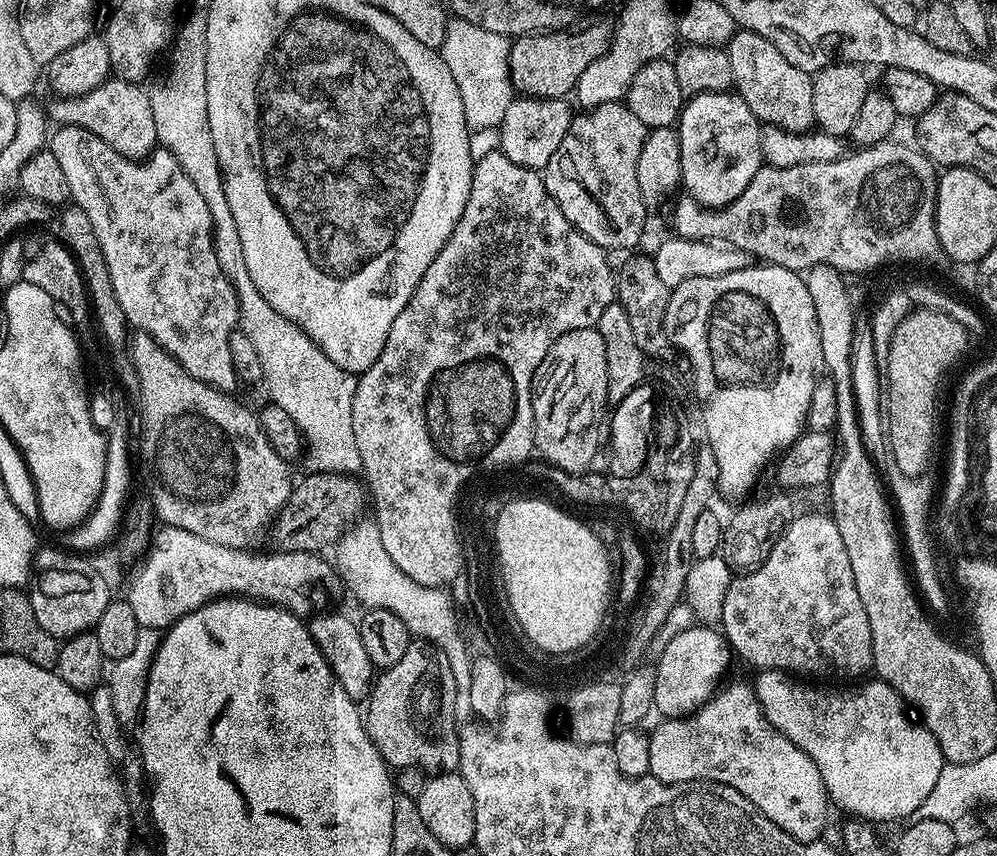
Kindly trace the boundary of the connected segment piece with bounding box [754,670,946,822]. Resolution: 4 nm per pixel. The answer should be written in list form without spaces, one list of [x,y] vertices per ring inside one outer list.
[[[764,670],[757,676],[760,677],[754,680],[754,687],[766,718],[818,766],[828,799],[835,807],[837,804],[849,817],[873,822],[896,820],[899,816],[912,818],[919,813],[922,802],[926,802],[930,790],[934,790],[946,761],[930,730],[908,717],[904,697],[885,680],[868,678],[872,680],[865,679],[861,688],[836,686],[840,688],[832,689],[815,688],[812,685],[815,683],[779,670]]]

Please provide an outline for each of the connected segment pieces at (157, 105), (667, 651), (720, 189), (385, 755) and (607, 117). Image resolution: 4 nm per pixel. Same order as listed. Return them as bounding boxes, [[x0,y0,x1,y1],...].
[[150,7,362,474],[654,626,734,718],[678,91,762,208],[366,642,460,774],[542,102,650,250]]

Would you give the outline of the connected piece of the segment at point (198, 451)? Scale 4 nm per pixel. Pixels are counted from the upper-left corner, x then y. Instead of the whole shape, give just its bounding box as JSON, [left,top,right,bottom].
[130,331,294,549]

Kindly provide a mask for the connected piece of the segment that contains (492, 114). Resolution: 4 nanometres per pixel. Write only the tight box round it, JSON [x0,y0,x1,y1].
[440,19,516,131]

